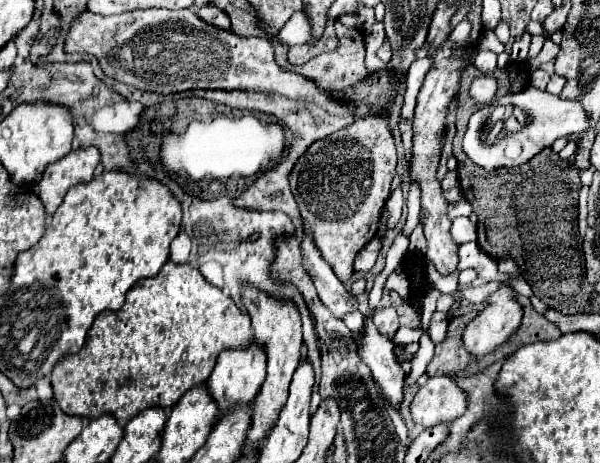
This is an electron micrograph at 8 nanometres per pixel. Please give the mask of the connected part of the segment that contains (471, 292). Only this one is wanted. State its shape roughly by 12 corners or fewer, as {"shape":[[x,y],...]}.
{"shape":[[498,281],[481,287],[459,287],[461,299],[480,304],[495,292]]}

